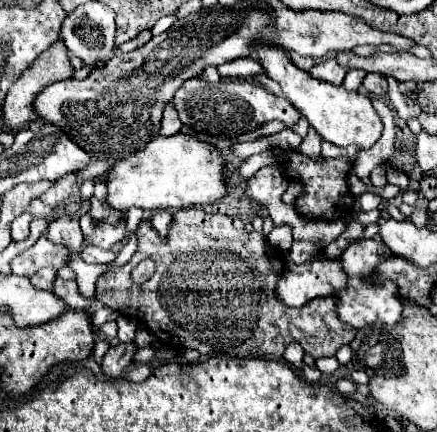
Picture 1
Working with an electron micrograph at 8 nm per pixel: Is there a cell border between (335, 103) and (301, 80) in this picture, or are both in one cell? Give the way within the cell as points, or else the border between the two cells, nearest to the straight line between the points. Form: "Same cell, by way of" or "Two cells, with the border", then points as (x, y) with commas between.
Same cell, by way of (318, 94)

